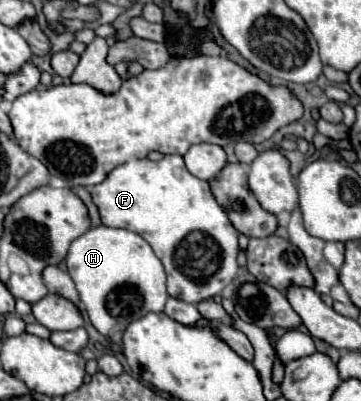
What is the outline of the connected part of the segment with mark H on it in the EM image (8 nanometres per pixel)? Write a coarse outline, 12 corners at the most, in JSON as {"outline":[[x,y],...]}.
{"outline":[[90,228],[68,274],[90,322],[120,344],[164,310],[164,266],[136,232]]}

